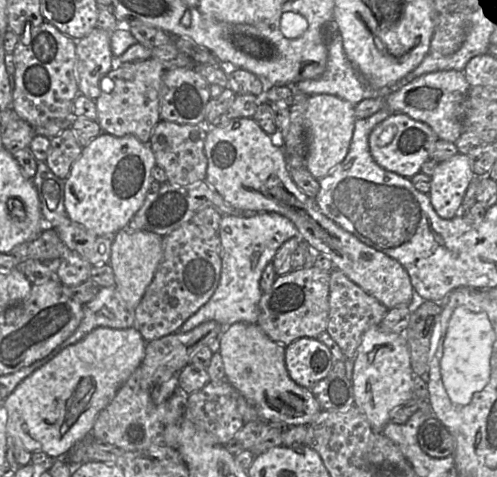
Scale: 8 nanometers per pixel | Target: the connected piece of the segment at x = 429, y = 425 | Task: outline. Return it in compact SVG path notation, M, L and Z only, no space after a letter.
M437 417L427 419L420 426L418 443L426 454L434 458L445 458L455 451L453 436Z

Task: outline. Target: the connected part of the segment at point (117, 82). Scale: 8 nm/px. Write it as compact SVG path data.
M152 58L113 67L110 74L102 78L101 94L95 100L96 121L102 132L116 137L133 135L140 142L149 144L153 130L161 120L159 93L165 71L162 64Z

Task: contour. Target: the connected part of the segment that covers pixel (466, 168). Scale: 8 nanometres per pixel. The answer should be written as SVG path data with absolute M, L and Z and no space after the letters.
M457 153L439 162L431 175L430 202L442 219L458 215L470 182L476 177L468 156Z

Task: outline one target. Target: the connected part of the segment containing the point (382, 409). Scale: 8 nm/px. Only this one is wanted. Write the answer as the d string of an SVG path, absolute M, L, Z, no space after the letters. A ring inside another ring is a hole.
M379 325L365 331L354 359L352 386L354 406L364 414L373 431L382 432L390 421L391 411L415 398L414 376L404 334L385 332Z

